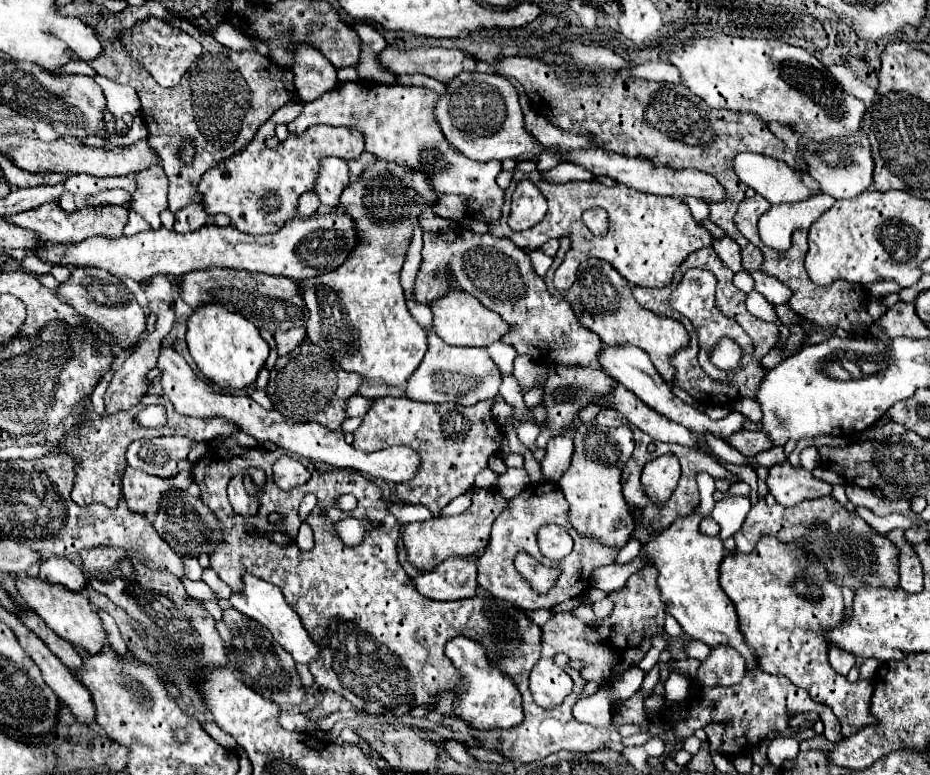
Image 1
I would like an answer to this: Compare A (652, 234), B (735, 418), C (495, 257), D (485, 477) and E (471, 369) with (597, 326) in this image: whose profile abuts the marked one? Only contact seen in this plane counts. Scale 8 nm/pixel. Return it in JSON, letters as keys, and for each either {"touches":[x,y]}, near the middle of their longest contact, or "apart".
{"A":{"touches":[603,260]},"B":{"touches":[646,353]},"C":{"touches":[580,322]},"D":"apart","E":"apart"}

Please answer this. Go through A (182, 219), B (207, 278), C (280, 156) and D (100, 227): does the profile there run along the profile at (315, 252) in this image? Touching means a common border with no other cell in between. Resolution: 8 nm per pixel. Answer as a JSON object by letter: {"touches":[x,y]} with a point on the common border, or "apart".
{"A":{"touches":[190,231]},"B":{"touches":[243,270]},"C":{"touches":[265,233]},"D":{"touches":[84,240]}}

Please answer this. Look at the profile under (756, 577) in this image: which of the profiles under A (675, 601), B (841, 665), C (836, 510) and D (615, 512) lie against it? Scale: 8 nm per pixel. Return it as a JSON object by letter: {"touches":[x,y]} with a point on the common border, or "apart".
{"A":{"touches":[736,614]},"B":{"touches":[831,665]},"C":{"touches":[804,547]},"D":"apart"}

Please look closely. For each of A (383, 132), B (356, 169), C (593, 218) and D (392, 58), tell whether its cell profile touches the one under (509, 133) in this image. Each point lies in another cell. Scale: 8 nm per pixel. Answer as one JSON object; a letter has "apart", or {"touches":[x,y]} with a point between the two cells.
{"A":{"touches":[439,123]},"B":"apart","C":"apart","D":{"touches":[459,73]}}

